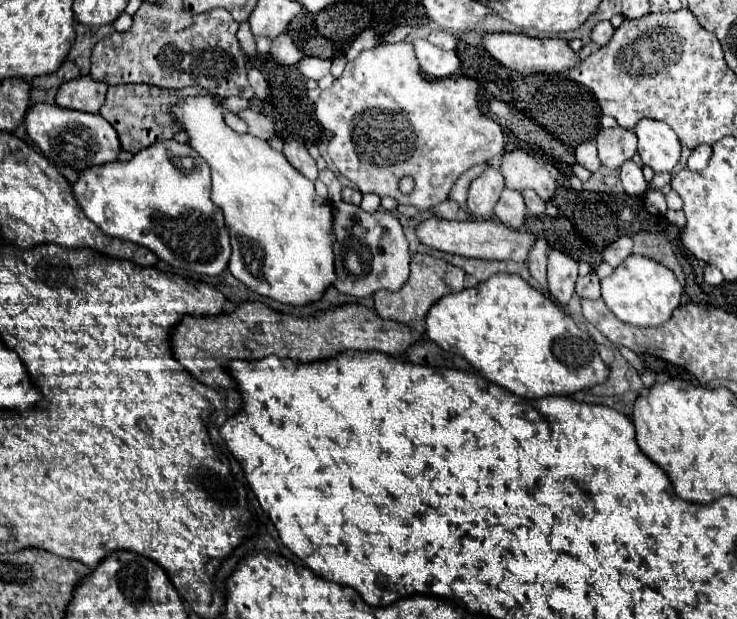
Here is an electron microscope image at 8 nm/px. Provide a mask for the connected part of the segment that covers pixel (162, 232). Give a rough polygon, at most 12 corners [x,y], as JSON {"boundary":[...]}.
{"boundary":[[173,139],[73,183],[103,233],[219,275],[207,163]]}

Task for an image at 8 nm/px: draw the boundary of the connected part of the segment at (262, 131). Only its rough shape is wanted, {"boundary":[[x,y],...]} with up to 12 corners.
{"boundary":[[245,109],[239,113],[247,121],[251,135],[271,139],[273,123],[263,115]]}

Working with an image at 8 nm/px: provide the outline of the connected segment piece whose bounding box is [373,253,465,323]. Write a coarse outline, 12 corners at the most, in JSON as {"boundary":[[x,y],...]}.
{"boundary":[[431,255],[411,259],[399,291],[377,291],[383,319],[411,323],[447,293],[463,289],[463,269]]}

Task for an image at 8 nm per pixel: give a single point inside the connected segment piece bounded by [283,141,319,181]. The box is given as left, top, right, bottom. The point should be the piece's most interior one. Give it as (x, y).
(295, 152)

